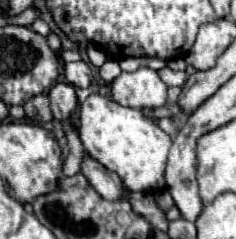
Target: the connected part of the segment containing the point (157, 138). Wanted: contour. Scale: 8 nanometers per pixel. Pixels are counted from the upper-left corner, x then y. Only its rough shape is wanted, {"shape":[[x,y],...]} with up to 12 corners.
{"shape":[[111,97],[81,103],[85,151],[129,191],[165,189],[171,137]]}

